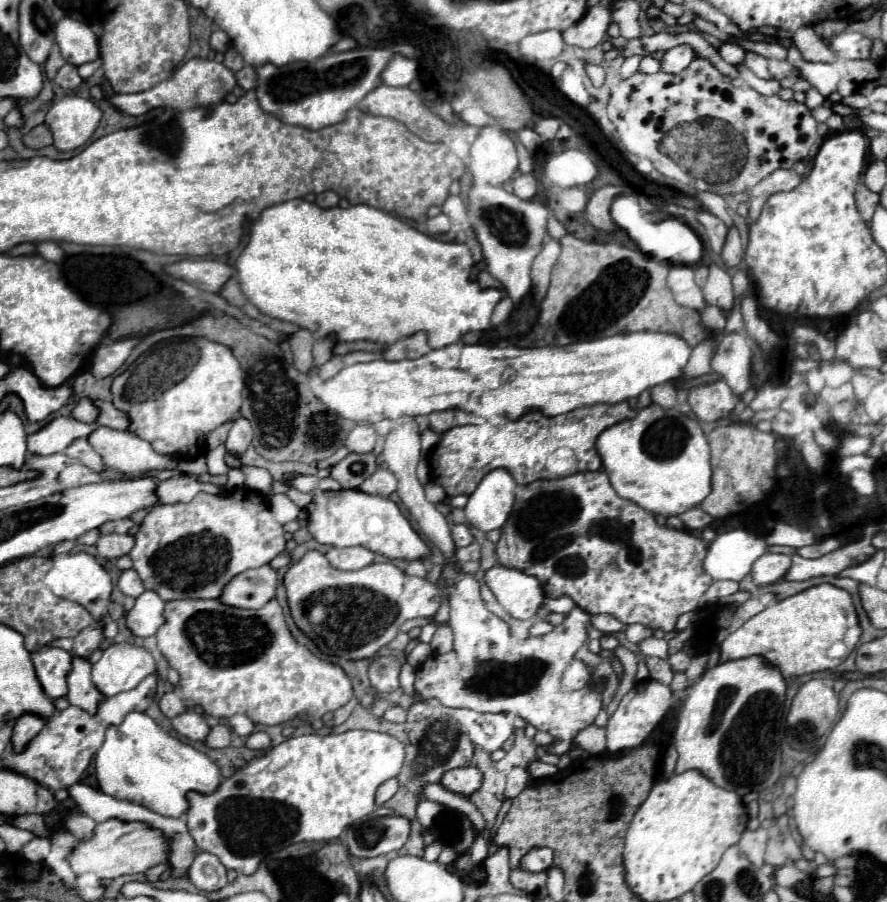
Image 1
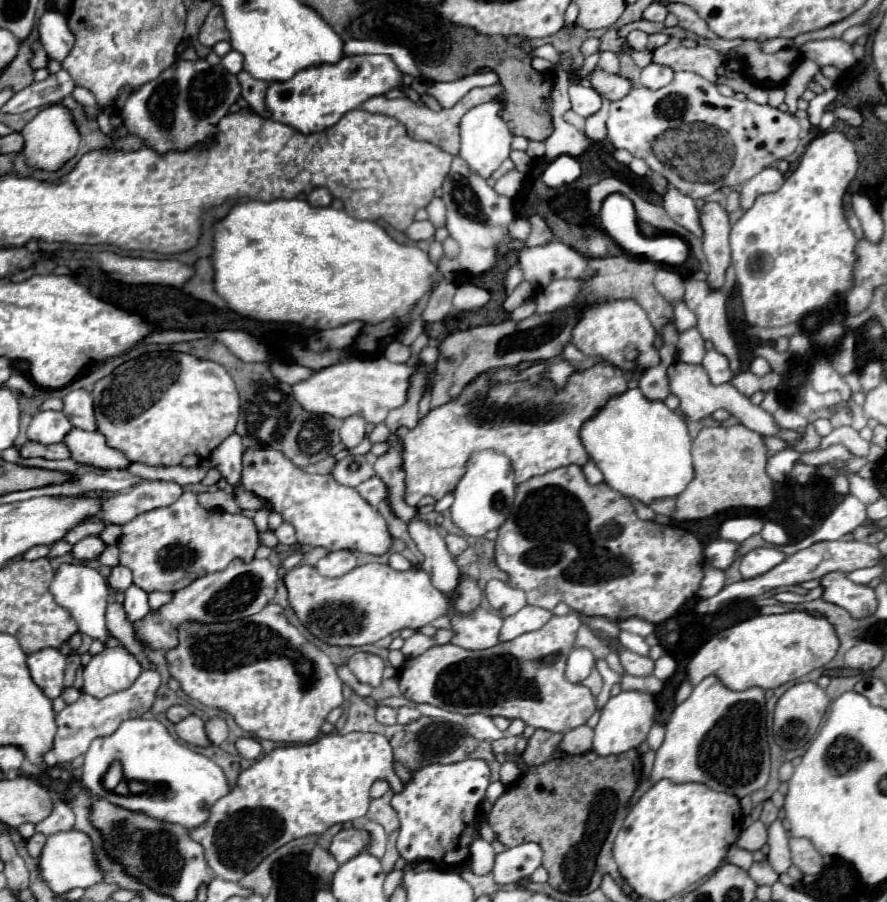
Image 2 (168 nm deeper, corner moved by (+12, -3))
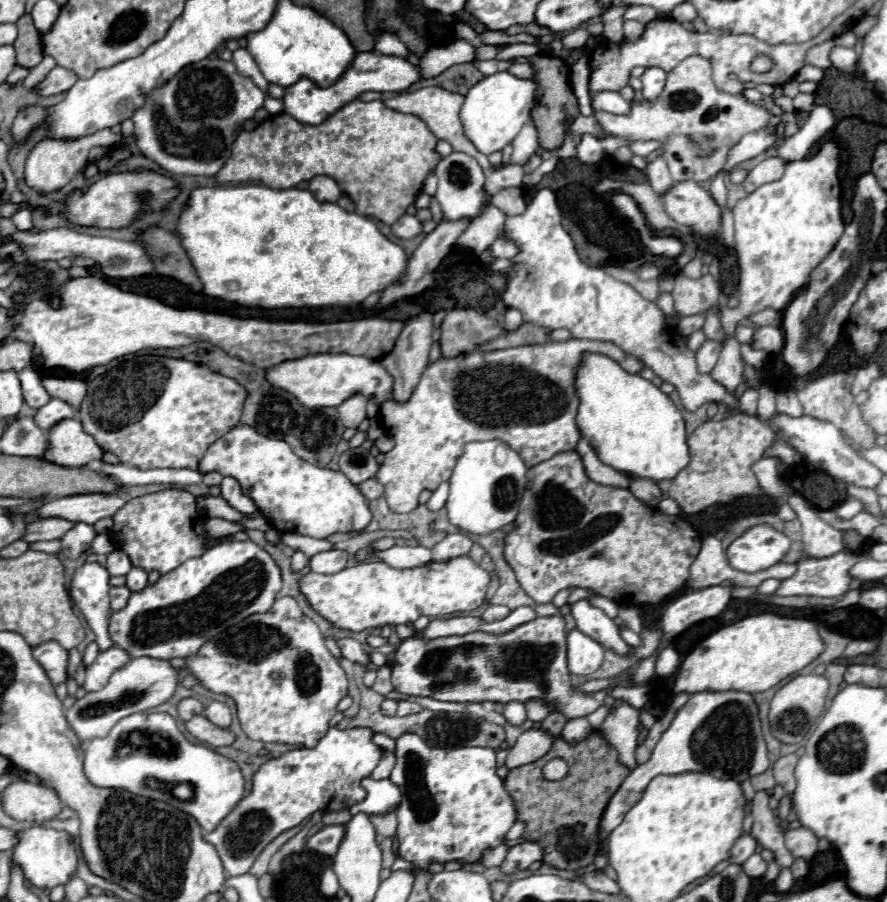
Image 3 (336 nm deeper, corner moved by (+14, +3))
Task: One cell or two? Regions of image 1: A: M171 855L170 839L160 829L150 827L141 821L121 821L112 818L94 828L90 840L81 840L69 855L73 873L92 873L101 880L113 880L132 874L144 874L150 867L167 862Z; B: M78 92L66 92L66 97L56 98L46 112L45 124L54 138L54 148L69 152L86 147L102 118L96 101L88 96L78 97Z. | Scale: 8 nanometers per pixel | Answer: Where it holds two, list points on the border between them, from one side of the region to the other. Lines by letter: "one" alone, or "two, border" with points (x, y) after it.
A: one
B: one

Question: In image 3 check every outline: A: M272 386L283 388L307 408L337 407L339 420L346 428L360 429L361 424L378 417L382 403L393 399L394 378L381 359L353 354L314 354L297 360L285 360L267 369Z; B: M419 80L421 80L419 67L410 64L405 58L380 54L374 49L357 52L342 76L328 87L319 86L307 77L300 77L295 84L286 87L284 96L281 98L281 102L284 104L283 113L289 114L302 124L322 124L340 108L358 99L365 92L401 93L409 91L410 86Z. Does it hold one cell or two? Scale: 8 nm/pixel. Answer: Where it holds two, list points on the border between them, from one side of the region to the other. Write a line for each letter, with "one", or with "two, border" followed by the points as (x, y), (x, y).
A: two, border (336, 406), (354, 394), (362, 394), (367, 401), (367, 411)
B: one

